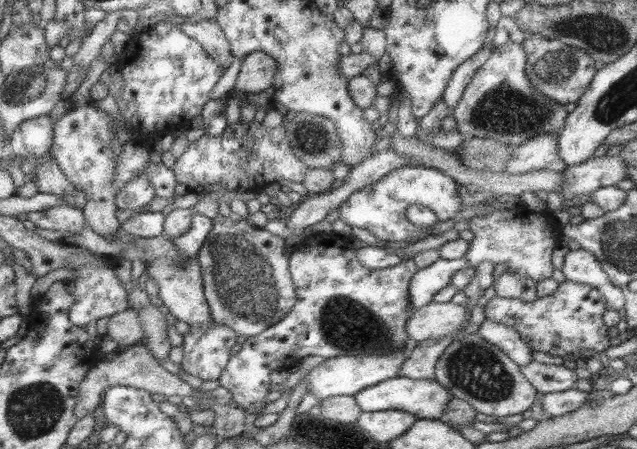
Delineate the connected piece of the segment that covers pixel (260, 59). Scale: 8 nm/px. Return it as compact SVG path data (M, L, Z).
M264 52L247 53L241 59L241 66L235 79L234 93L241 96L266 89L271 84L276 68L276 61Z

